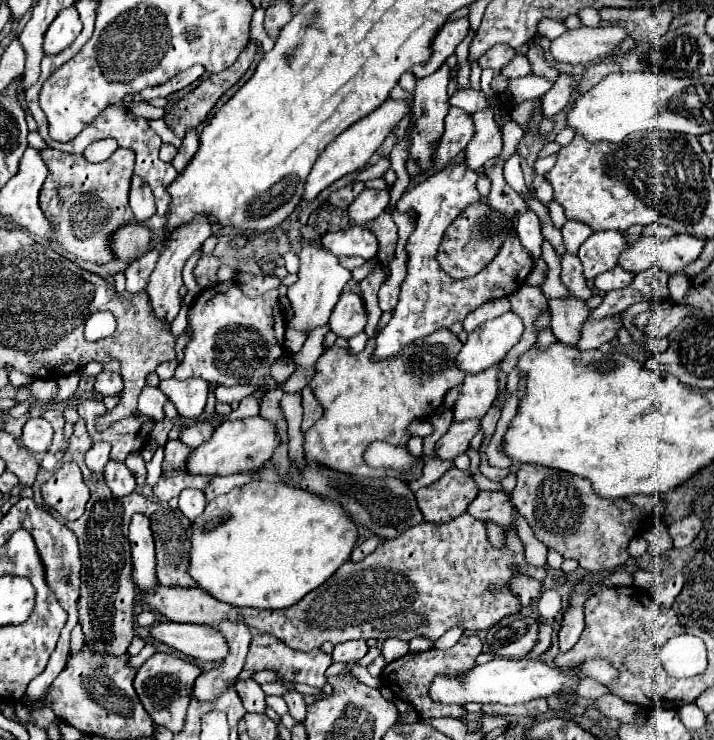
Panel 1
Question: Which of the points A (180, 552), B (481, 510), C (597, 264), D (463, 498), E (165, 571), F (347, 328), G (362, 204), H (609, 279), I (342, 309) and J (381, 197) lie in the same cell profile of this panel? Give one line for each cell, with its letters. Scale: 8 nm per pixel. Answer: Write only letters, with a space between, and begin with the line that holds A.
A E
B
C
D
F I
G J
H

